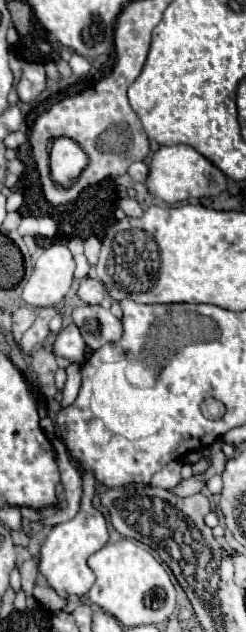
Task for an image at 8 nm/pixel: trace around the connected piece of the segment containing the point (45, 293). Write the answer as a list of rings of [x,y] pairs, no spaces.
[[[61,243],[51,245],[37,259],[33,273],[21,293],[21,299],[33,307],[53,307],[69,291],[73,283],[73,257]]]

